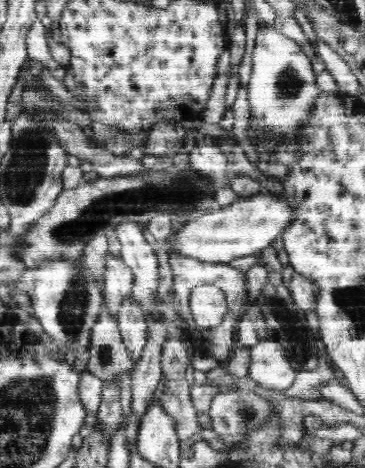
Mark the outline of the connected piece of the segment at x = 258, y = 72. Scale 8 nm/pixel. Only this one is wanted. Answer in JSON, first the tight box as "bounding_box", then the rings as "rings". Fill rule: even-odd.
{"bounding_box":[247,21,322,139],"rings":[[[260,21],[257,25],[255,48],[252,54],[254,71],[251,72],[252,79],[247,85],[254,131],[258,133],[258,137],[262,135],[262,131],[282,133],[284,139],[292,135],[301,137],[314,113],[314,101],[322,92],[314,79],[311,59],[304,54],[296,41],[285,37],[278,29],[260,24]]]}

